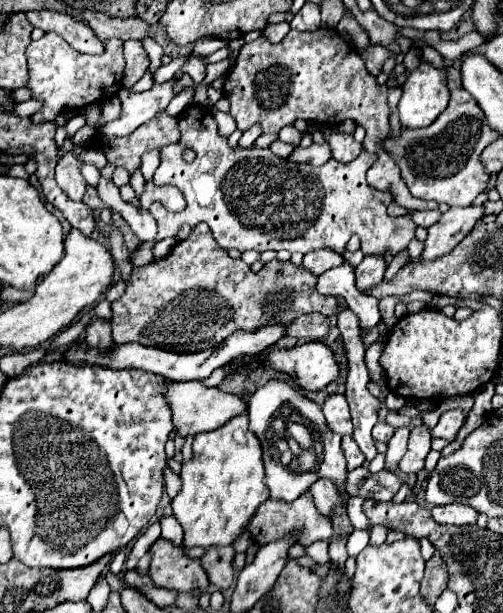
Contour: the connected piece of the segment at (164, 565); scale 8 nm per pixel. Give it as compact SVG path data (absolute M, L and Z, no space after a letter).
M159 537L151 547L151 567L149 577L157 587L171 591L205 591L209 587L209 579L199 563L199 559L189 559L183 555L181 547L171 541Z

